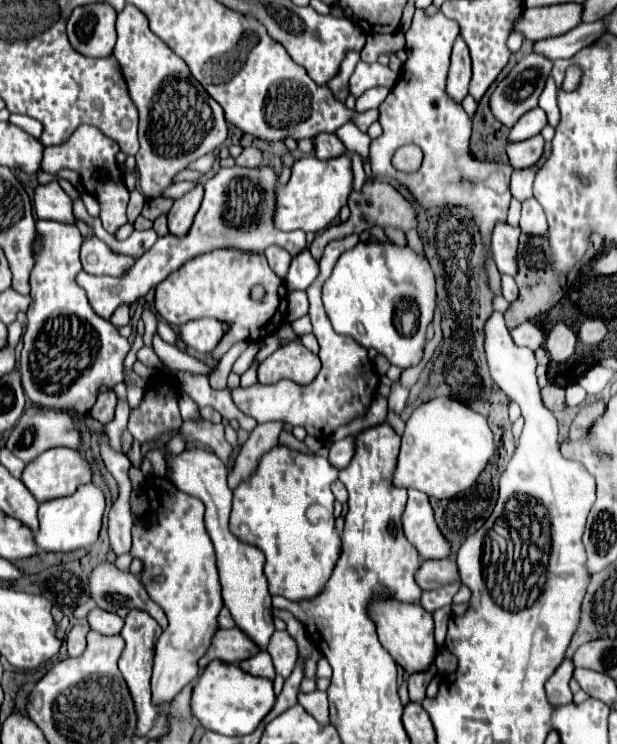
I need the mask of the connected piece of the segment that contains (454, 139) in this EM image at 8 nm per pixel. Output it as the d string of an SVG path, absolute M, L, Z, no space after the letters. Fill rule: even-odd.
M424 10L414 12L410 30L406 32L408 60L400 72L400 80L390 90L386 100L380 104L380 124L384 134L372 140L369 149L370 164L374 176L394 176L406 184L416 200L424 208L432 206L454 206L462 202L474 214L474 222L482 234L482 240L490 244L490 232L496 220L504 222L510 204L508 180L512 174L510 166L498 168L490 174L484 162L472 158L468 148L472 120L464 108L446 94L446 74L450 62L450 50L458 36L458 26L442 12L428 16ZM404 144L416 144L424 152L424 160L418 172L406 174L392 166L394 152Z

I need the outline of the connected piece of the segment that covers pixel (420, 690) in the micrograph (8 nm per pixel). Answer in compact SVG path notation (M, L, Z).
M432 664L428 670L424 672L414 672L410 678L408 678L408 690L410 690L410 700L416 700L416 702L422 702L424 696L426 696L426 686L428 682L436 676L436 666Z

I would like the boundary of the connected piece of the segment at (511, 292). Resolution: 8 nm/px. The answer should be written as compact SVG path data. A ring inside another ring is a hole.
M502 274L500 280L502 280L502 296L504 296L508 302L514 302L514 298L518 296L518 286L516 286L514 278Z

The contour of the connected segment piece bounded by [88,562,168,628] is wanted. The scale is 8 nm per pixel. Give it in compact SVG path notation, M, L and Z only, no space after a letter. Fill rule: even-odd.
M112 562L98 564L88 578L88 594L98 608L126 616L128 610L138 608L148 612L162 628L168 626L164 610L144 590L138 576L130 572L120 572Z

